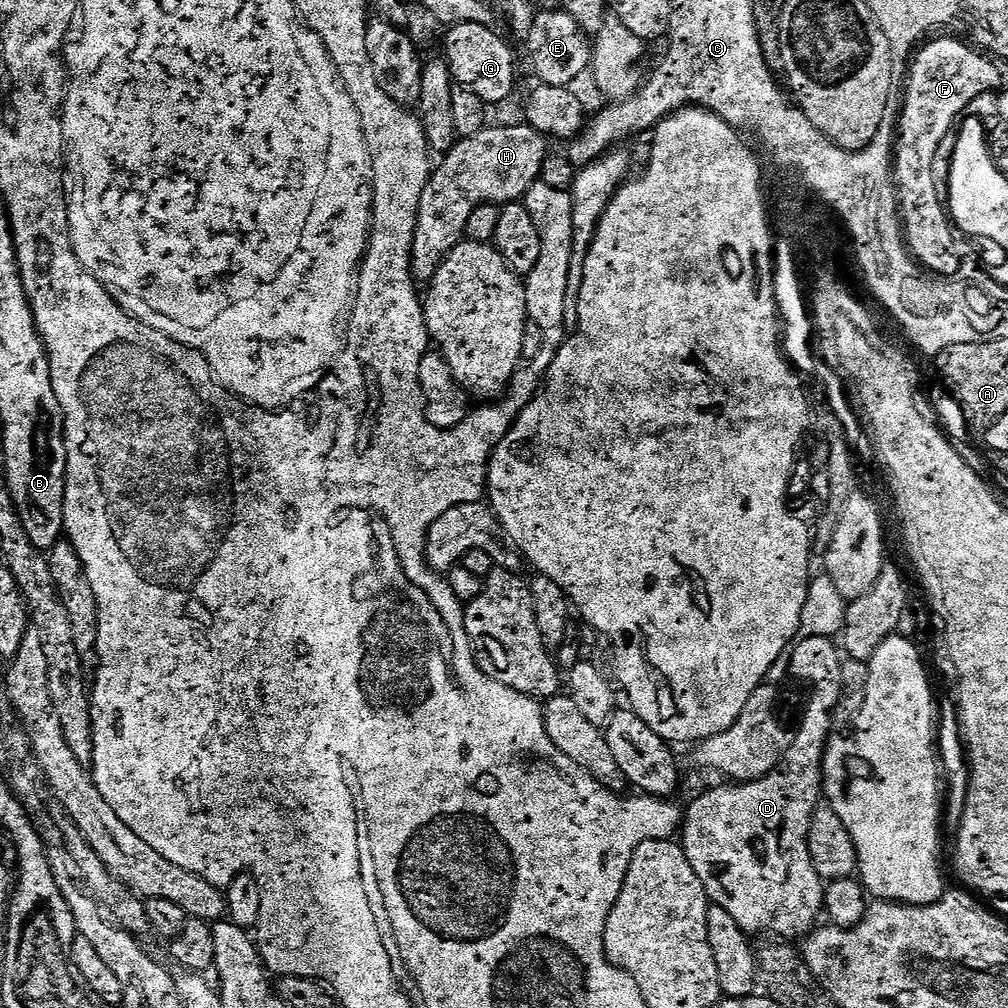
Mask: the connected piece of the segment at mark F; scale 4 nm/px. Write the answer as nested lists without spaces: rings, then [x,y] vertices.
[[[936,40],[933,44],[927,44],[925,43],[915,53],[906,77],[908,93],[904,96],[904,113],[900,112],[898,116],[898,135],[895,137],[894,183],[898,189],[898,211],[902,217],[902,232],[906,237],[906,244],[911,255],[929,273],[940,278],[952,278],[961,271],[962,263],[960,264],[960,256],[956,253],[956,240],[952,237],[954,225],[946,211],[941,189],[940,192],[936,189],[938,174],[932,168],[934,158],[938,154],[938,142],[942,142],[942,138],[946,138],[946,130],[954,127],[952,119],[955,116],[963,117],[968,104],[976,96],[991,93],[994,90],[991,88],[999,89],[1001,87],[1000,72],[991,64],[993,61],[987,55],[977,51],[975,47],[967,48],[966,45],[959,44],[956,40]]]

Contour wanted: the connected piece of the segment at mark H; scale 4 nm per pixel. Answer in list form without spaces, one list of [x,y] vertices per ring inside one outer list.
[[[526,122],[512,124],[509,128],[486,126],[478,134],[457,139],[456,145],[443,153],[444,160],[435,165],[426,190],[422,190],[422,202],[418,208],[418,222],[414,246],[412,247],[412,274],[420,282],[431,282],[439,270],[440,263],[465,239],[466,222],[479,204],[499,204],[501,206],[523,201],[524,196],[545,174],[544,163],[548,160],[549,137]]]

